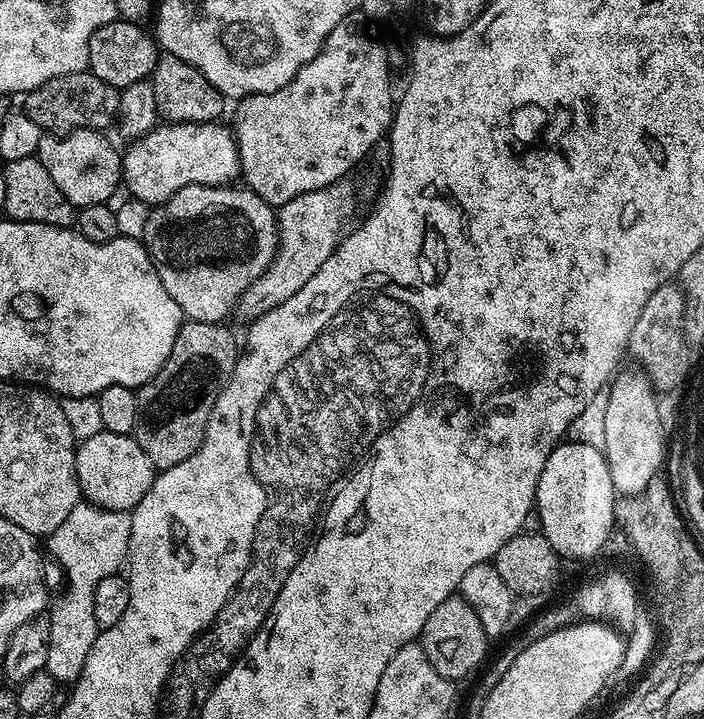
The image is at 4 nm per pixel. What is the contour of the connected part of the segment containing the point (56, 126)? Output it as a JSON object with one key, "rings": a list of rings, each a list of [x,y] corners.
{"rings":[[[85,70],[66,74],[62,78],[53,78],[50,82],[38,86],[23,97],[22,110],[30,117],[31,121],[38,122],[41,133],[44,134],[67,134],[83,128],[98,132],[108,130],[111,124],[113,127],[117,123],[120,114],[120,93],[121,89],[102,82],[102,78],[98,78],[93,72]]]}

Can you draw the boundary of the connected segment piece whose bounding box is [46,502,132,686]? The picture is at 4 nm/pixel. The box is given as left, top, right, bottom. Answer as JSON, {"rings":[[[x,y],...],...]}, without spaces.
{"rings":[[[81,502],[66,514],[66,522],[47,537],[52,556],[60,563],[68,585],[60,597],[55,597],[46,619],[50,626],[50,651],[46,654],[46,670],[57,685],[71,686],[82,674],[86,658],[94,646],[98,629],[94,618],[94,590],[102,578],[117,575],[128,559],[131,515],[99,508],[97,504]]]}

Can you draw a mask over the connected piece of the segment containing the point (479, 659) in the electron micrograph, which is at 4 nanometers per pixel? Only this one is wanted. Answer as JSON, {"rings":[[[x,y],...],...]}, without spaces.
{"rings":[[[453,594],[446,598],[446,602],[442,602],[442,606],[438,606],[438,610],[434,610],[434,614],[430,614],[430,618],[426,618],[422,643],[426,658],[430,658],[430,666],[434,666],[442,678],[459,682],[463,676],[470,675],[472,671],[475,673],[485,663],[484,655],[488,652],[490,638],[474,606],[470,606],[470,602],[466,602],[463,596]]]}

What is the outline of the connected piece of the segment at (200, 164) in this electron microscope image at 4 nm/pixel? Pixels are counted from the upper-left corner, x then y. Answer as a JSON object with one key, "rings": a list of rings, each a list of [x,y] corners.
{"rings":[[[161,123],[149,130],[140,140],[133,140],[127,145],[128,153],[122,156],[122,184],[127,195],[134,199],[140,199],[149,206],[165,204],[175,192],[182,190],[191,184],[201,184],[211,188],[228,186],[232,179],[240,176],[240,159],[236,137],[231,127],[223,128],[223,123],[211,124],[170,124]]]}

